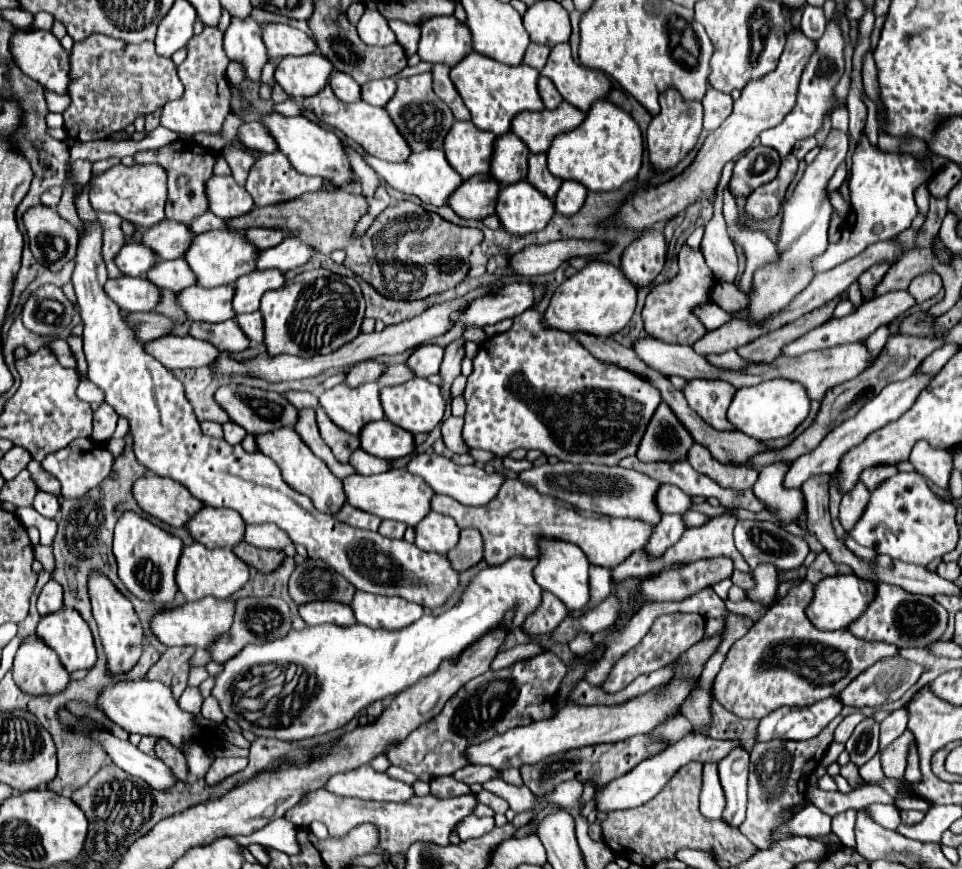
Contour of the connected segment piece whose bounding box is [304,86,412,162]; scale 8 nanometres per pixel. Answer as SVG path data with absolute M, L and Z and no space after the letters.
M326 86L316 96L304 98L304 108L314 112L318 116L320 124L332 126L334 130L340 130L344 136L358 142L366 152L374 154L380 160L404 162L412 154L408 142L402 138L402 134L398 132L396 124L392 122L392 118L390 118L390 114L386 112L385 108L374 107L364 101L359 104L344 104L342 100L336 98L336 94L330 90L330 86Z

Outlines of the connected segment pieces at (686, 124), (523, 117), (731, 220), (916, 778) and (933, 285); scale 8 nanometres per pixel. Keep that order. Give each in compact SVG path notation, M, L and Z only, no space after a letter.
M674 88L660 92L660 112L652 118L646 134L650 162L656 170L674 168L696 146L698 136L702 132L702 118L704 118L702 102L694 102L694 100L686 102L682 94Z
M562 102L556 110L520 112L512 122L512 132L530 148L530 152L546 152L560 134L576 130L584 122L584 114Z
M728 186L724 188L722 200L724 200L724 218L726 218L726 224L728 224L728 234L736 244L740 244L744 248L744 254L746 254L746 260L748 260L746 270L738 280L738 288L746 294L746 292L752 290L754 272L758 268L762 268L764 262L768 262L768 264L776 262L778 260L778 250L776 250L776 244L762 230L748 226L740 218L736 196L732 194L732 190Z
M914 746L910 748L910 754L908 754L906 778L908 778L912 784L920 784L920 782L922 782L922 772L920 772L920 766L918 766L918 754L916 754L916 748L914 748Z
M928 270L928 272L916 276L916 278L910 282L908 292L916 298L916 302L924 302L924 300L936 296L940 288L942 288L942 278L940 278L940 274L934 272L934 270Z

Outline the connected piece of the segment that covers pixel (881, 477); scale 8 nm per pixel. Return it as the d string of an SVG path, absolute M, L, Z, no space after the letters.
M880 464L880 466L870 466L866 470L862 470L860 480L866 484L868 490L872 490L874 486L878 486L878 482L884 482L886 478L894 476L898 470L896 466L888 466L888 464Z

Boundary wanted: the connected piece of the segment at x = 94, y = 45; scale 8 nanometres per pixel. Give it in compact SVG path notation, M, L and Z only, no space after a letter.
M90 34L86 40L76 42L70 52L70 90L68 96L72 98L70 108L62 114L64 128L72 140L90 142L90 140L104 140L112 134L124 130L128 124L134 122L138 114L152 114L154 110L162 108L166 102L176 100L184 94L184 86L178 78L176 64L172 58L162 58L154 50L154 42L140 42L128 44L124 40L110 38L106 34Z

